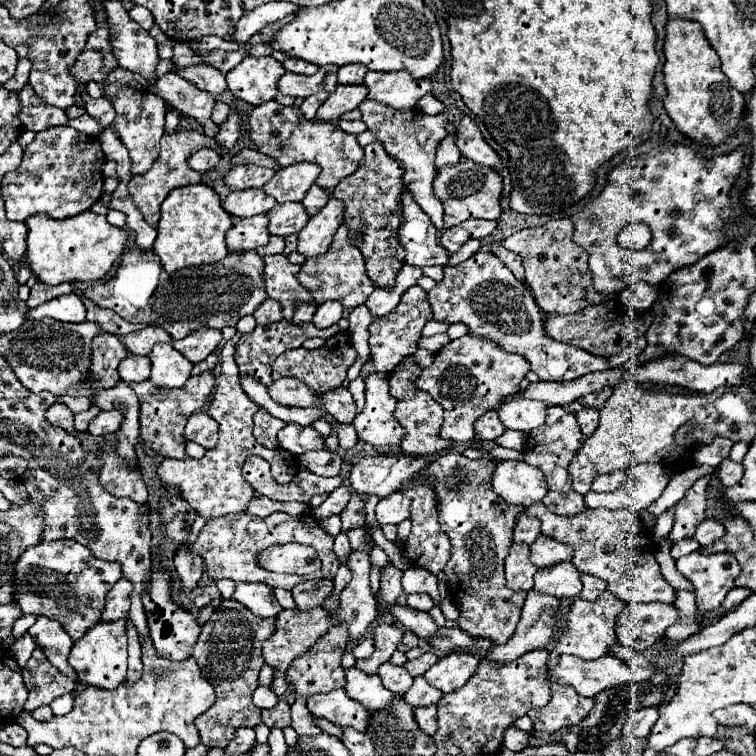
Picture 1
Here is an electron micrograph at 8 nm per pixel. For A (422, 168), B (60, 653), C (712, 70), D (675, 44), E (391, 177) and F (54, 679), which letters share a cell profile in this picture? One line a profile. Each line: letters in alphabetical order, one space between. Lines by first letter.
A
B
C D
E
F

